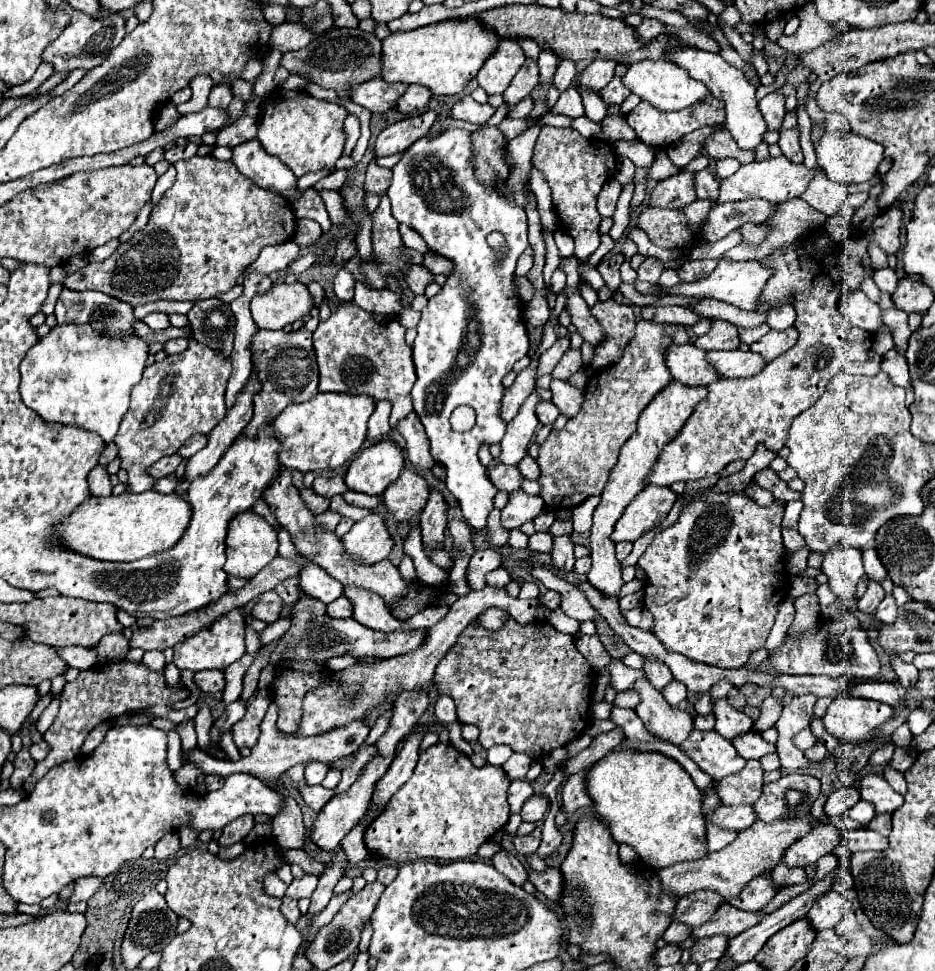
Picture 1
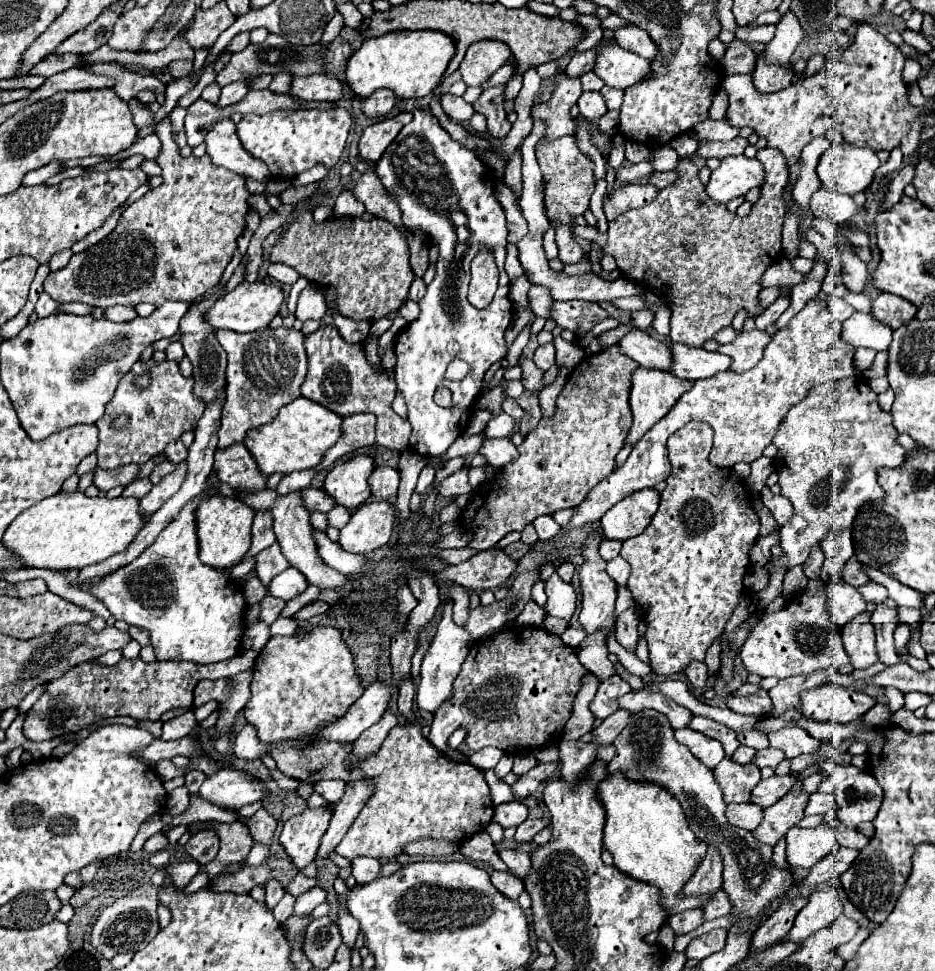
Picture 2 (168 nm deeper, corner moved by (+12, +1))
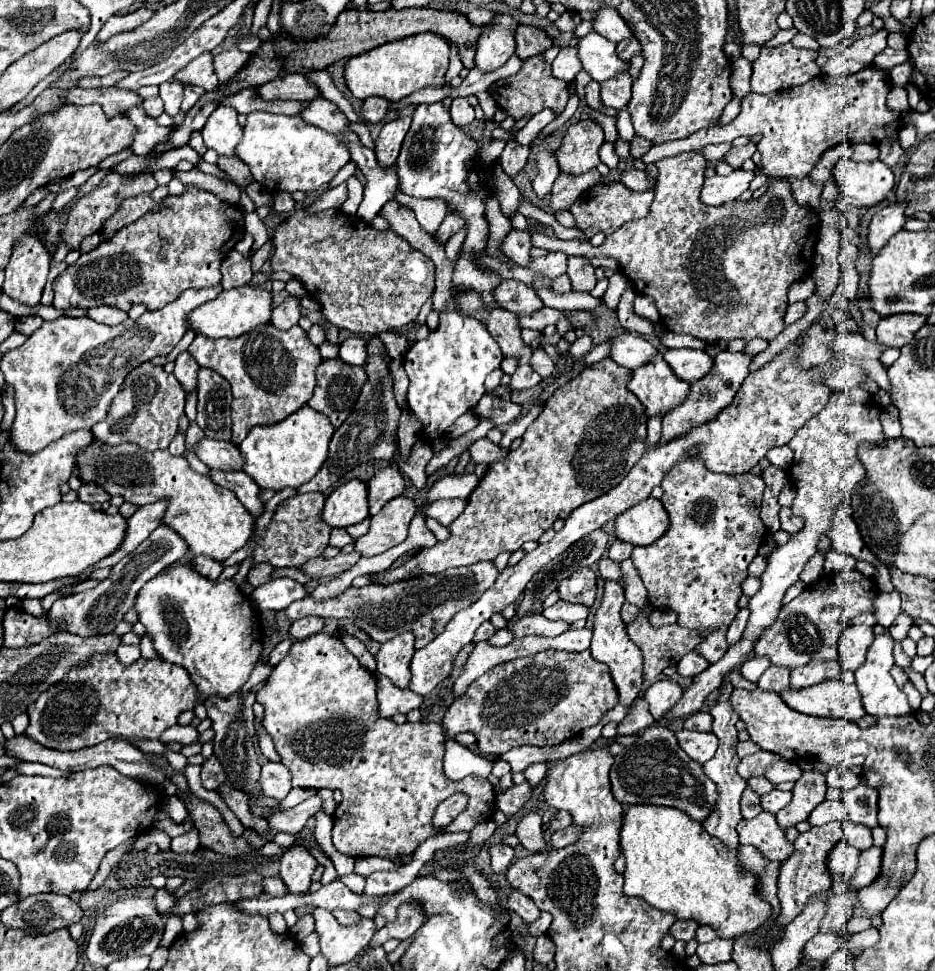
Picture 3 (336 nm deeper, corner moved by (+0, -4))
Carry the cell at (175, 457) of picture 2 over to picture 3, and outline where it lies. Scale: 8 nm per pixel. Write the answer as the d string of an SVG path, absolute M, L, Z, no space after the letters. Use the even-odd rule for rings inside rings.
M178 431L177 435L171 441L169 447L169 452L175 456L182 456L186 452L185 436Z

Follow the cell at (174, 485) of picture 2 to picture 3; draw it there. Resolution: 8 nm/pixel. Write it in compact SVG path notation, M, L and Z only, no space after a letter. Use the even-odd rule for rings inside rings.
M158 501L158 503L152 503L152 505L140 507L140 509L128 519L128 531L126 531L126 535L124 535L124 541L122 541L120 547L116 549L116 553L104 557L104 561L98 561L92 569L74 575L74 577L72 577L72 585L54 589L52 593L58 593L60 597L68 597L68 595L74 593L74 587L76 587L80 581L90 579L90 575L92 575L96 569L116 565L122 557L126 557L128 553L132 553L144 539L148 539L148 535L158 527L158 523L160 523L160 519L162 519L162 515L164 515L164 509L166 509L166 503L164 503L164 501Z

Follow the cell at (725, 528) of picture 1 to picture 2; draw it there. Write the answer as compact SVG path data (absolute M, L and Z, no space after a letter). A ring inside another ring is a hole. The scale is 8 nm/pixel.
M690 422L686 424L684 428L680 428L678 432L674 432L670 438L668 438L668 458L672 462L672 474L666 478L666 488L664 492L660 494L660 508L658 512L654 514L652 522L648 524L648 528L640 534L640 536L634 536L634 538L628 538L624 540L622 544L622 552L620 556L632 566L632 572L630 572L630 578L628 578L628 590L632 592L636 604L642 608L644 612L644 622L646 622L646 640L648 640L648 654L650 654L650 668L658 674L658 676L672 676L672 674L678 674L686 668L688 662L692 660L704 660L706 656L706 650L708 646L712 646L712 642L724 632L724 626L726 622L730 620L734 608L738 606L740 598L744 596L746 592L746 586L744 586L744 576L750 572L752 568L752 562L750 562L750 548L754 546L754 542L758 540L758 528L760 528L760 520L756 516L756 512L748 506L750 502L750 496L744 488L744 484L734 478L732 470L730 468L716 468L716 466L710 466L708 462L708 454L712 450L712 428L704 422Z

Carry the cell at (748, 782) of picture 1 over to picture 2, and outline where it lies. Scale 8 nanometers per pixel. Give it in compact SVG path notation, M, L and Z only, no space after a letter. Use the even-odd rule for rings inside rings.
M724 758L714 768L714 778L722 788L724 802L748 802L752 788L760 782L760 768L754 764L738 764L732 758Z

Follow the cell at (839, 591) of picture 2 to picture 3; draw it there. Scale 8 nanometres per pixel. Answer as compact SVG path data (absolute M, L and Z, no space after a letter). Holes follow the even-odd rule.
M862 613L854 619L856 625L848 625L842 635L840 635L840 647L838 647L838 655L840 655L840 665L842 669L854 673L860 663L864 663L864 655L868 653L868 645L872 645L874 641L874 631L872 627L876 625L876 619L872 613Z

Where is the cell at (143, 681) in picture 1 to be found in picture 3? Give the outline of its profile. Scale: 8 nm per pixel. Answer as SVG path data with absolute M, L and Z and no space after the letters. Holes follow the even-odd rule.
M104 653L100 657L88 659L88 665L72 669L70 675L66 675L62 681L52 685L52 689L44 691L32 705L28 705L26 713L30 717L30 725L26 729L26 735L48 749L60 751L78 751L98 745L106 739L124 739L138 747L142 739L158 739L164 729L176 725L178 715L182 711L194 709L196 701L200 701L200 697L186 669L166 663L162 657L140 657L132 665L122 665L116 653Z

